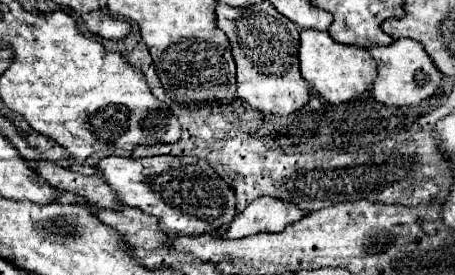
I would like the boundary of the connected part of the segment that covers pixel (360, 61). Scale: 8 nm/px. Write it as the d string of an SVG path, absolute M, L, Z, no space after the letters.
M301 30L299 42L299 70L303 78L315 88L319 96L329 100L331 104L341 104L361 96L377 76L375 60L371 58L369 50L361 46L339 44L321 30Z

